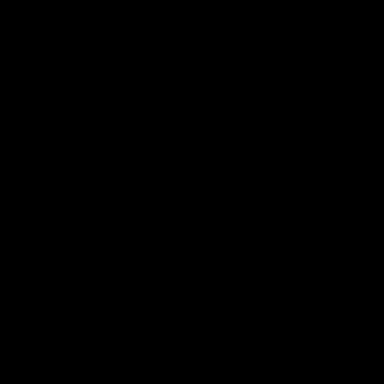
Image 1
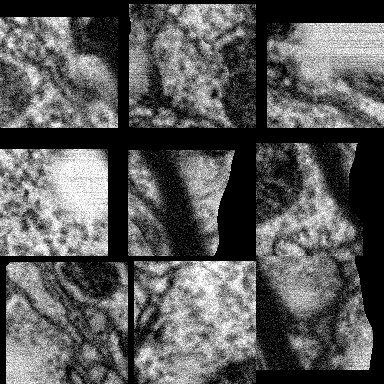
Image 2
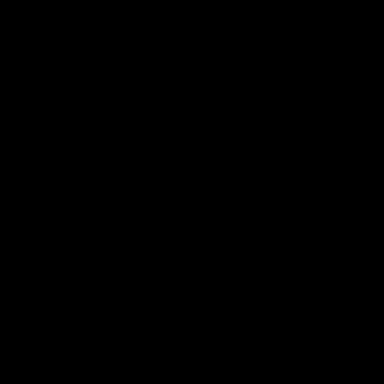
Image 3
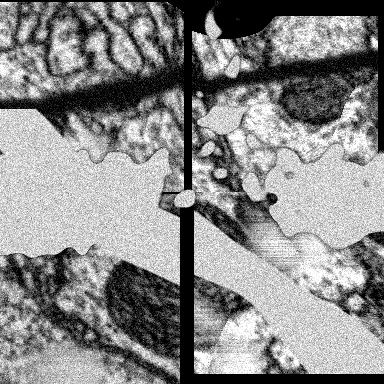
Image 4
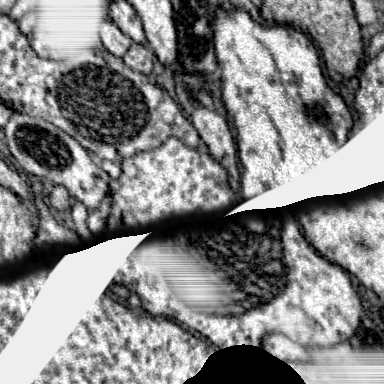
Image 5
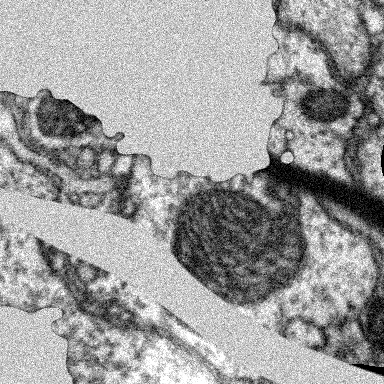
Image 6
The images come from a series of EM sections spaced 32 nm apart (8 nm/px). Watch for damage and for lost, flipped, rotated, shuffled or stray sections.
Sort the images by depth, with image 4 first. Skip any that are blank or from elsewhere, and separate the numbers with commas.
4, 6, 5, 2

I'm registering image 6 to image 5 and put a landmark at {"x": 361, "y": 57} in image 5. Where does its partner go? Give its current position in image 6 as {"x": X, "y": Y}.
{"x": 368, "y": 61}

